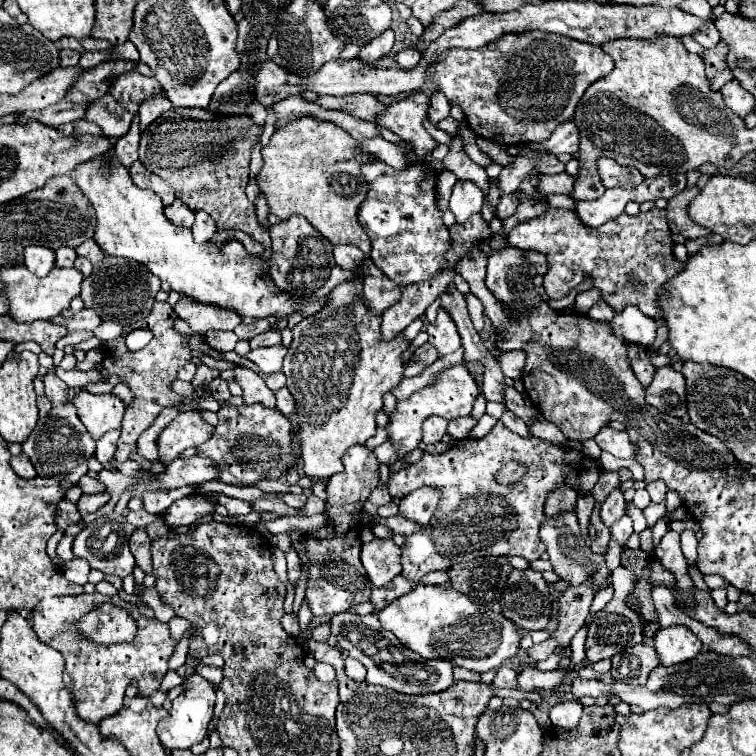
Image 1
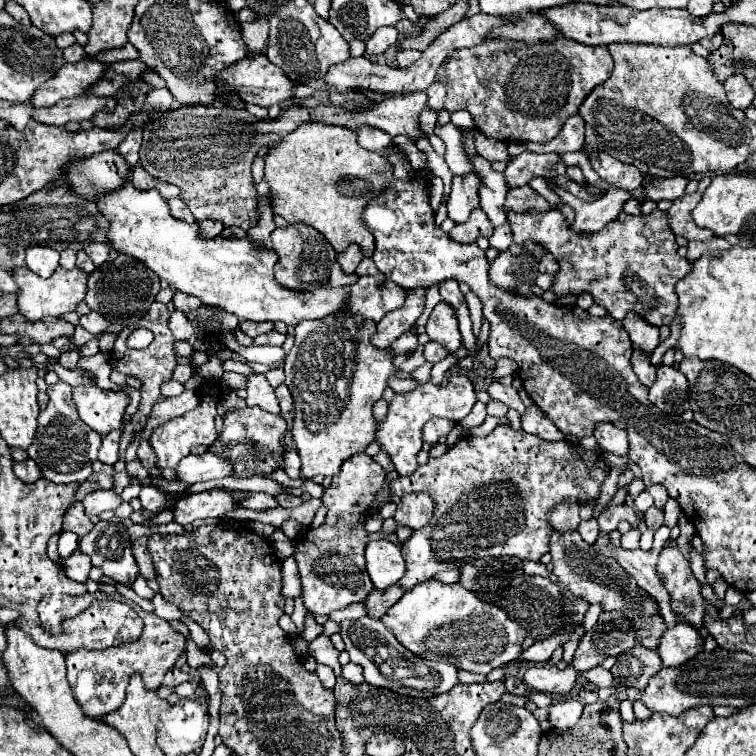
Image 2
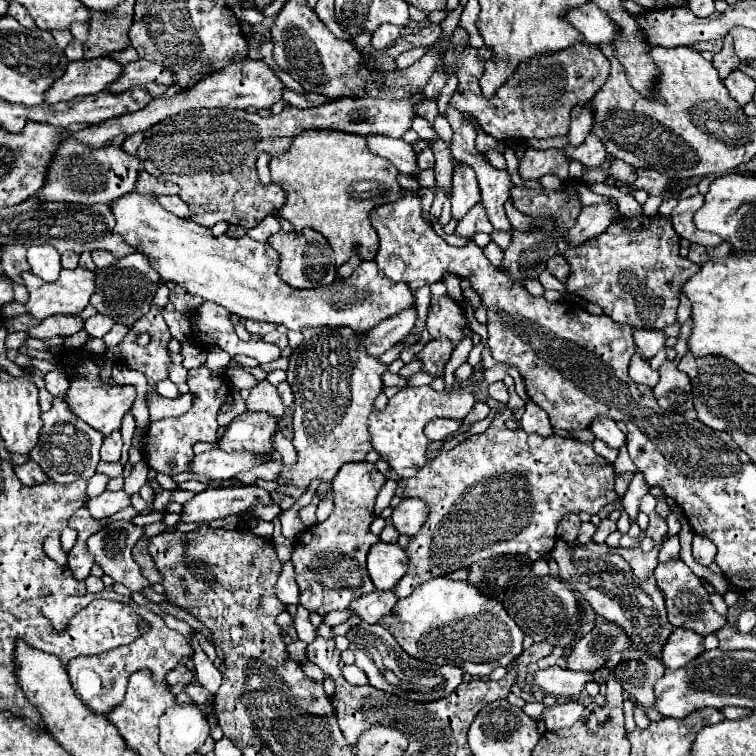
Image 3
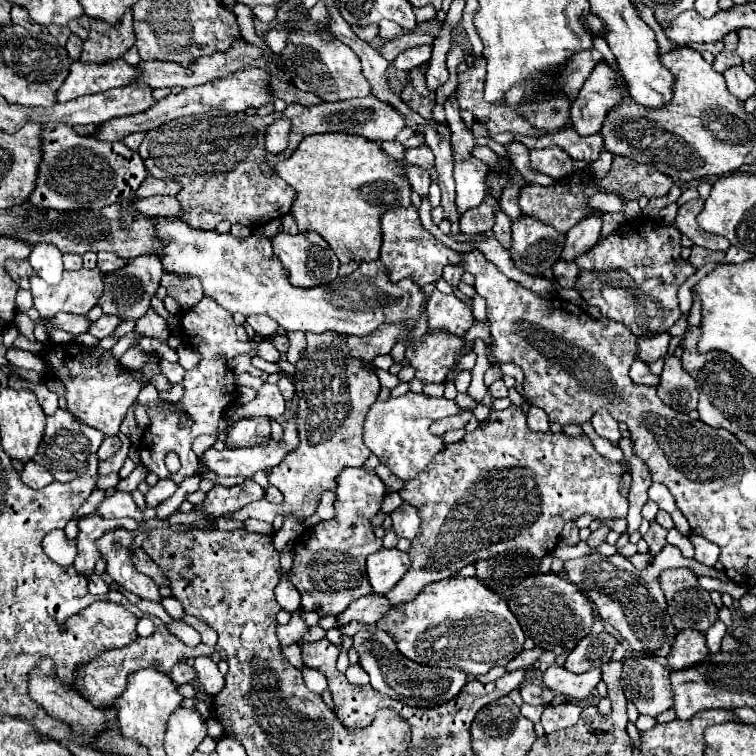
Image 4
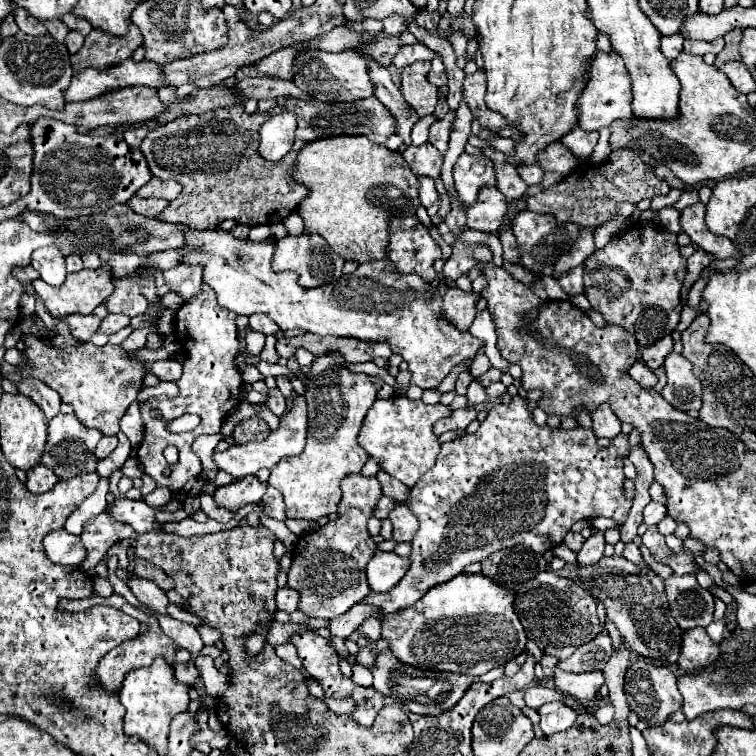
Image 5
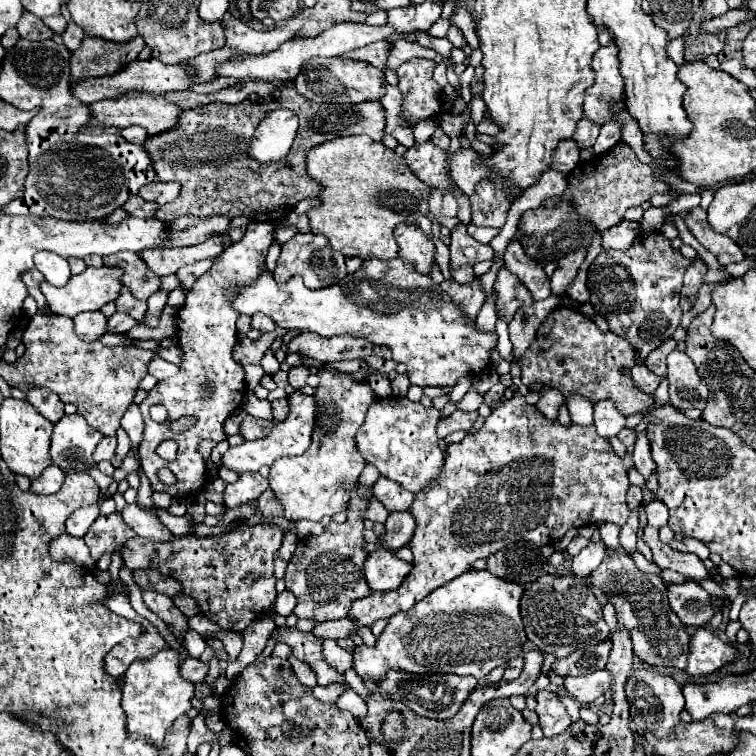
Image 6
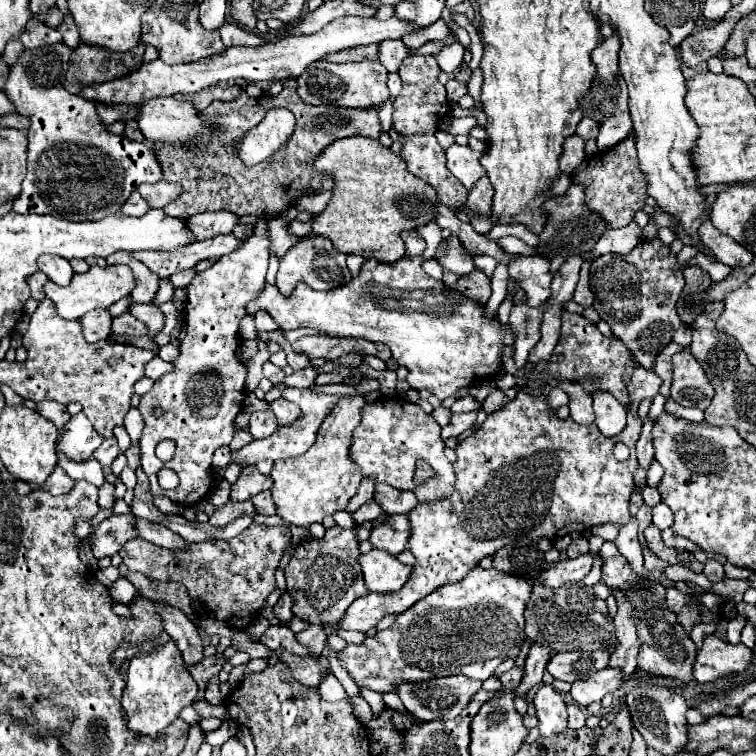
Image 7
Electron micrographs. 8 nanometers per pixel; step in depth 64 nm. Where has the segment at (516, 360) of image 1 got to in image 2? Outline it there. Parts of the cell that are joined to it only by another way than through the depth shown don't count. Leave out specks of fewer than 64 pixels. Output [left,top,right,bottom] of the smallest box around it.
[492,358,518,380]

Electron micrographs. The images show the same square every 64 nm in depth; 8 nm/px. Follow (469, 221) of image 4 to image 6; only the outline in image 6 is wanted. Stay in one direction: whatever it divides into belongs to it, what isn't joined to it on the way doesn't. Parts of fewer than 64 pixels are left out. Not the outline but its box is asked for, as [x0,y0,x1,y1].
[470,180,510,228]

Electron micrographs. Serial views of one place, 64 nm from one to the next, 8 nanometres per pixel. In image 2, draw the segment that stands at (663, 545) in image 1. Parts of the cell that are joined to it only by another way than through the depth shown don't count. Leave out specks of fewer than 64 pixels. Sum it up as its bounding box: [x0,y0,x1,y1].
[658,540,704,628]

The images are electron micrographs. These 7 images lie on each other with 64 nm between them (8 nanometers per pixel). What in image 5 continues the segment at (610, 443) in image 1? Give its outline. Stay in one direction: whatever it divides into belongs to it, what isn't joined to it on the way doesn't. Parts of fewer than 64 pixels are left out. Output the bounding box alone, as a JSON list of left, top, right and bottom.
[592,404,620,440]

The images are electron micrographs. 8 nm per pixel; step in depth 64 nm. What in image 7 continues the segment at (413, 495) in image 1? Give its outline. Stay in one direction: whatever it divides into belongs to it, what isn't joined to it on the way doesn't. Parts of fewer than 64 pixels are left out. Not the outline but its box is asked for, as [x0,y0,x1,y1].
[370,514,410,556]

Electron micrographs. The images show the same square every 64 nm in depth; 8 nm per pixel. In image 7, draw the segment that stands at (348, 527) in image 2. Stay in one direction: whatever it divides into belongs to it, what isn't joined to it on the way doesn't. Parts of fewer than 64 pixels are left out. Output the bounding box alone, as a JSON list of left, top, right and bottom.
[286,528,368,624]

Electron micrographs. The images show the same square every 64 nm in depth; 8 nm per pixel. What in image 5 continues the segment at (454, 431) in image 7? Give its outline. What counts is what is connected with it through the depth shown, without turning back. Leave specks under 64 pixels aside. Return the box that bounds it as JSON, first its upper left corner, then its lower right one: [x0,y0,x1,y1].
[434,408,476,436]

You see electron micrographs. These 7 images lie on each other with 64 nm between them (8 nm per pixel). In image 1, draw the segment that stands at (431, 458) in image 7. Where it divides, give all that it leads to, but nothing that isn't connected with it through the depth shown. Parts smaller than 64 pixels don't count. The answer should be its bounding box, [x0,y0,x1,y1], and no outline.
[388,364,478,458]

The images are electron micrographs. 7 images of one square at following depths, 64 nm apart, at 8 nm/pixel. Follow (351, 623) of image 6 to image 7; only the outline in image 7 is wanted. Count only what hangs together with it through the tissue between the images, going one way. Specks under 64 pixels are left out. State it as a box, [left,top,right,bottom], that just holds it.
[296,624,330,656]

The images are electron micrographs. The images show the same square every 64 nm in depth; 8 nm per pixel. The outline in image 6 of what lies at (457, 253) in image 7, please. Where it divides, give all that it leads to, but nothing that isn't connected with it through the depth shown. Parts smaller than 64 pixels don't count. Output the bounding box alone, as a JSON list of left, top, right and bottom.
[450,266,476,284]

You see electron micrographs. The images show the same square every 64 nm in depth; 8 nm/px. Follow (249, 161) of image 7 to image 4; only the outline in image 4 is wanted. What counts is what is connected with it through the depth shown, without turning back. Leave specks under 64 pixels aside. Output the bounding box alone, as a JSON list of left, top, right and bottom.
[266,120,290,154]

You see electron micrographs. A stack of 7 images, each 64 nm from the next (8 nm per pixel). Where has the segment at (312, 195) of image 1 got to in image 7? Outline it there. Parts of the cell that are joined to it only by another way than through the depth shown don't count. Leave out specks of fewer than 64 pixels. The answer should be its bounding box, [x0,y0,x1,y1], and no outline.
[312,136,438,264]

